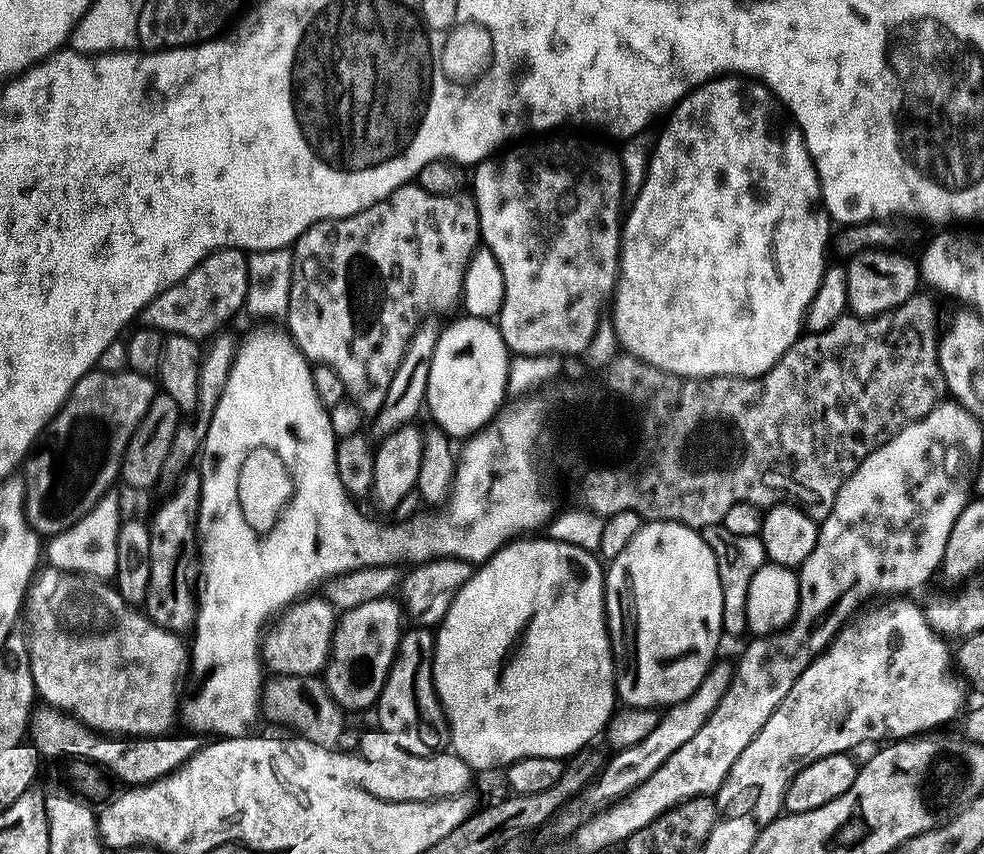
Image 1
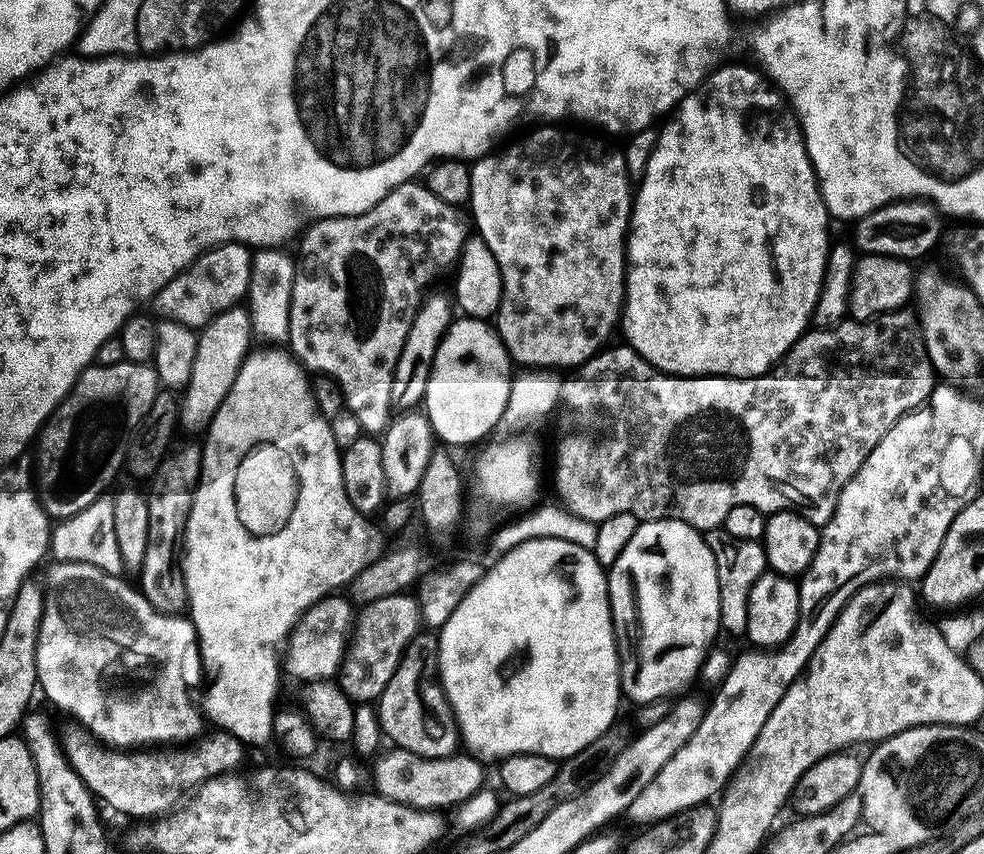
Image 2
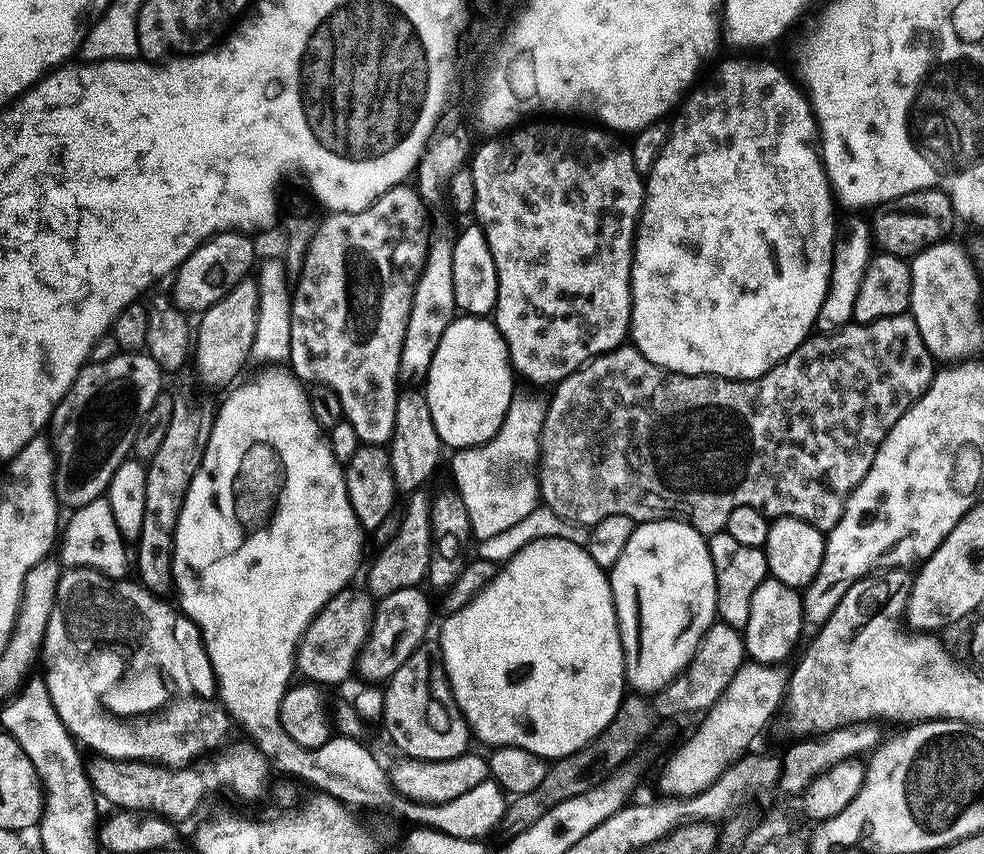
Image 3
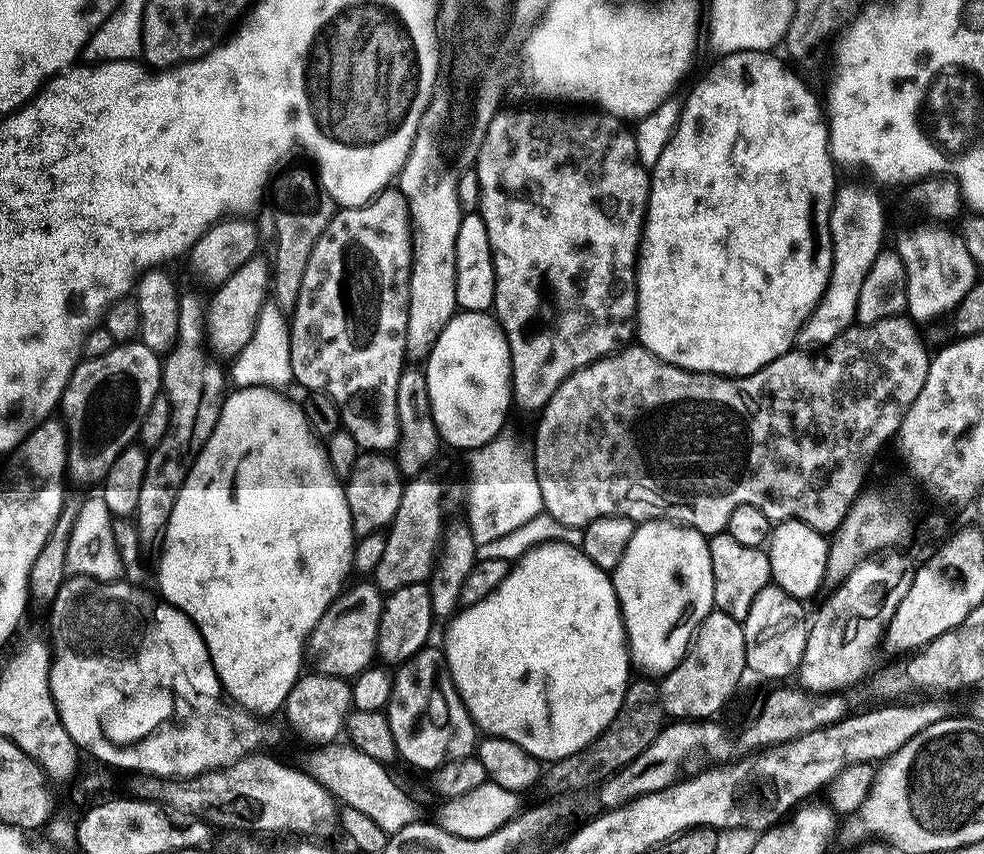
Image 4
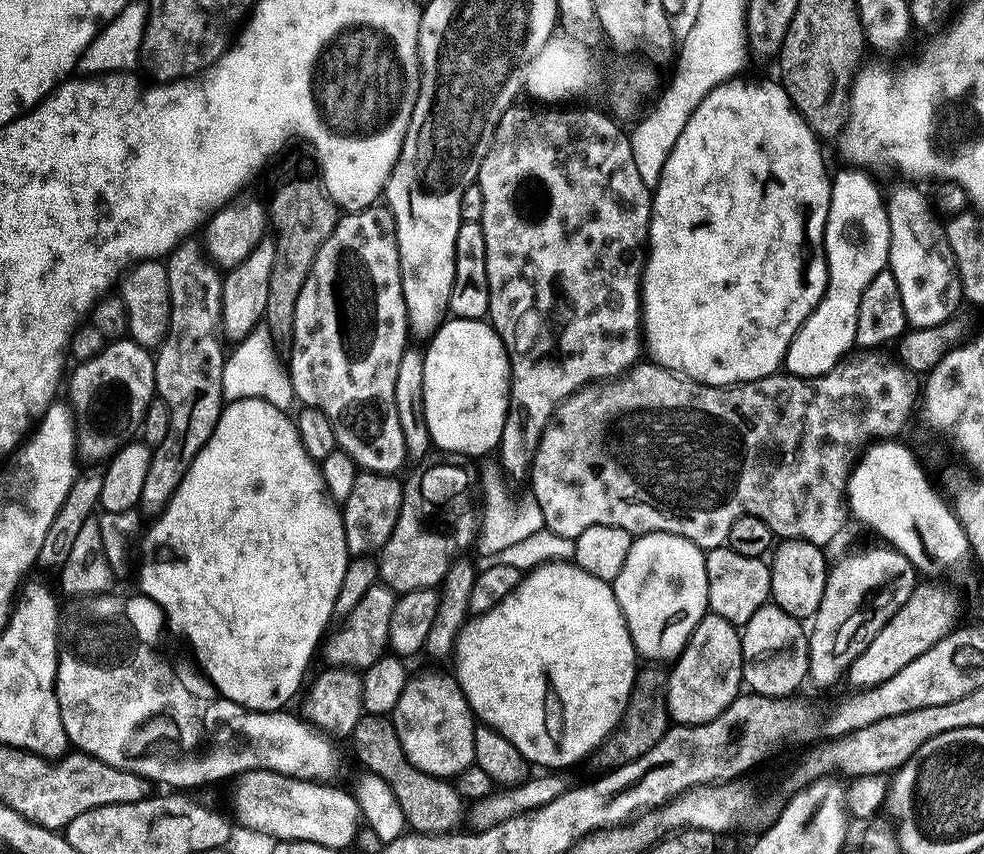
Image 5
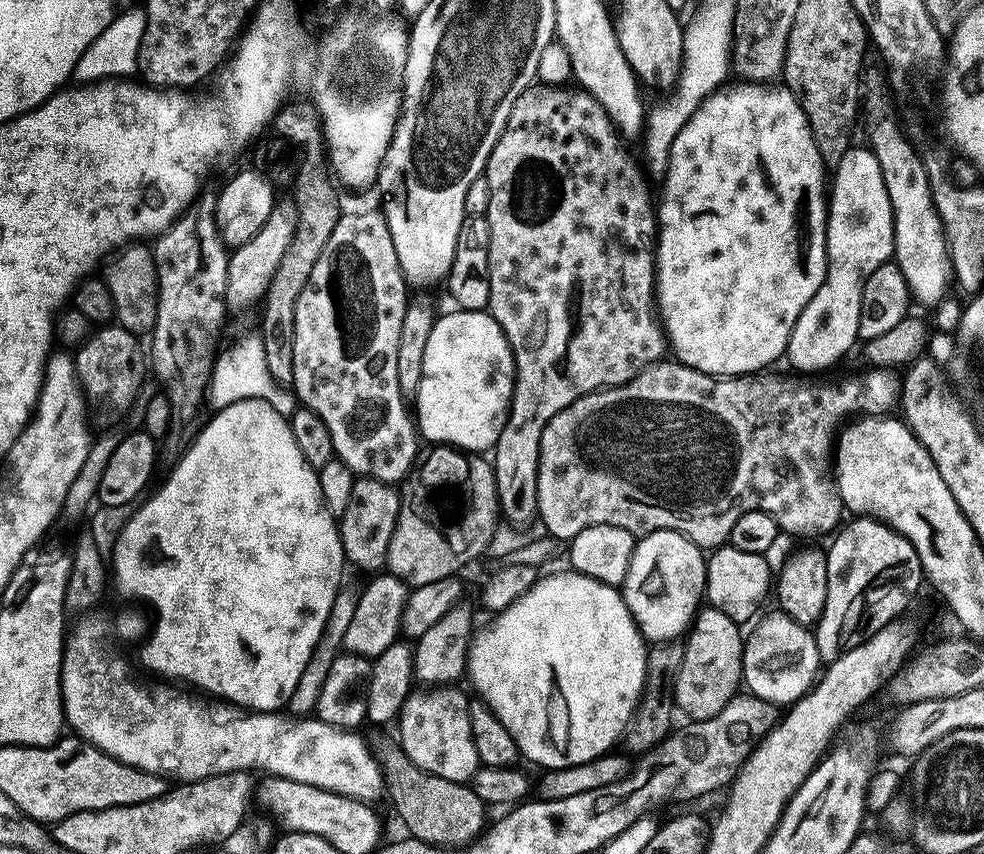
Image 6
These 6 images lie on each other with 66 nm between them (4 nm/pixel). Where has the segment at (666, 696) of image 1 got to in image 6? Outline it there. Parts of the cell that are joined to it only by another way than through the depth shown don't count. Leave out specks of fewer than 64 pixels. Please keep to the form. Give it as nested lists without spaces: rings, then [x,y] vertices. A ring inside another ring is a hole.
[[[657,530],[637,539],[622,595],[645,641],[664,646],[667,640],[683,637],[691,629],[705,595],[705,571],[705,553],[689,536],[674,530]]]

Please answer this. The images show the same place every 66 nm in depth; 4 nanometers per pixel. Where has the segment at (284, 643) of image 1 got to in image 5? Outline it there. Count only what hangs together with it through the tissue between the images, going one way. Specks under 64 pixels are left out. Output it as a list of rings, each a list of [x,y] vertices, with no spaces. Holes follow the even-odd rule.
[[[380,582],[372,584],[370,590],[366,590],[362,598],[358,598],[358,604],[342,617],[340,625],[327,633],[322,644],[322,656],[324,652],[325,658],[328,659],[327,663],[333,668],[363,670],[385,655],[388,648],[390,614],[393,613],[397,599],[397,593],[384,584]]]

